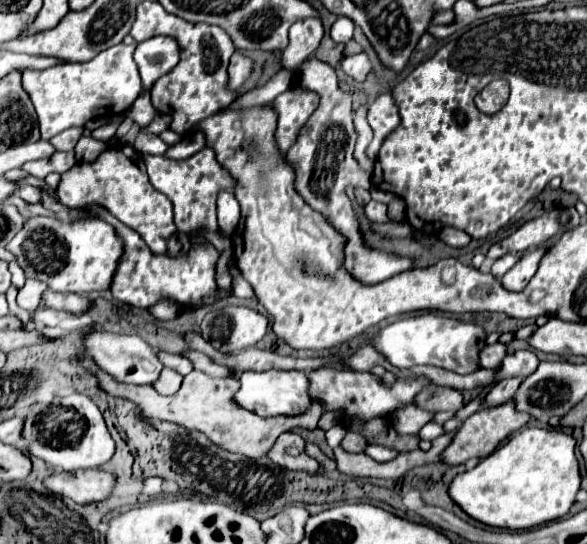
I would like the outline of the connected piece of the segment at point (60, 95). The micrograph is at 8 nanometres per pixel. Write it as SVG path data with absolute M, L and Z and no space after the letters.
M116 44L90 62L58 64L46 70L26 70L22 74L22 88L28 92L40 120L44 140L54 138L66 128L84 126L88 120L112 114L124 114L138 98L142 82L138 82L138 66L134 66L136 44Z

